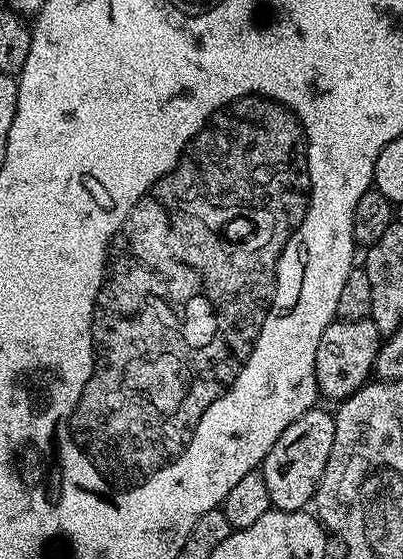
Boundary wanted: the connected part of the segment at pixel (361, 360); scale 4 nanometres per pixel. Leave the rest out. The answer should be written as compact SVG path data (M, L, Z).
M370 319L331 321L321 335L321 343L317 343L317 355L313 359L313 380L319 388L320 398L324 402L327 400L342 403L346 397L353 396L362 385L368 384L375 368L380 344L381 334Z

